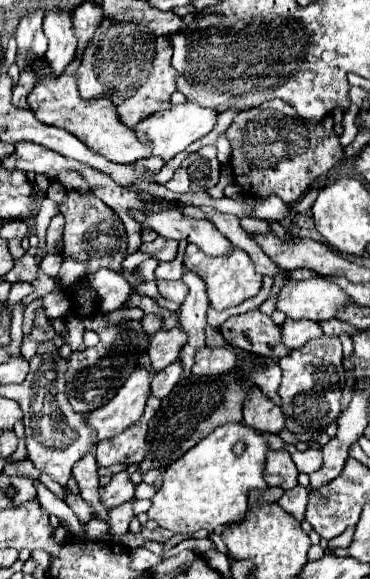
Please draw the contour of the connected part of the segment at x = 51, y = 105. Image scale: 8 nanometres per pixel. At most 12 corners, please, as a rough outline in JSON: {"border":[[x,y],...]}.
{"border":[[81,56],[59,78],[45,60],[29,106],[111,162],[151,156],[111,100],[83,100]]}

